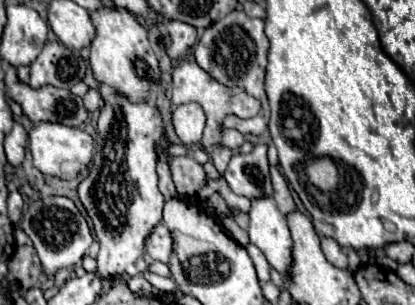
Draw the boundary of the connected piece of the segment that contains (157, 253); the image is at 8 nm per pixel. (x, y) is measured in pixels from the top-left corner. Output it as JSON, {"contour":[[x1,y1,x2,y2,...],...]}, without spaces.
{"contour":[[158,223,152,233,144,241,144,253,156,261,168,263,168,255,172,253,172,237,164,223]]}

